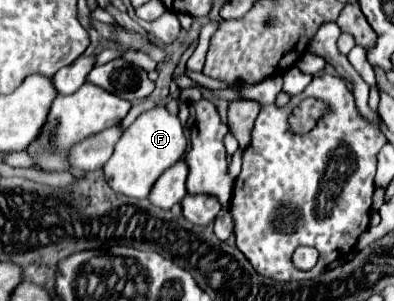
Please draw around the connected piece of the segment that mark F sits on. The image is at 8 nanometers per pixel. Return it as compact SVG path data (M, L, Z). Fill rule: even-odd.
M155 105L153 109L143 111L133 121L133 125L123 131L121 139L115 145L115 153L103 167L105 179L109 187L117 193L135 199L147 199L159 175L173 163L177 163L185 155L185 151L187 151L187 139L179 117L171 115L165 109L165 105Z

